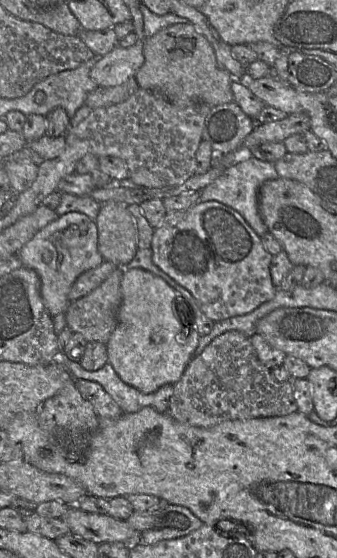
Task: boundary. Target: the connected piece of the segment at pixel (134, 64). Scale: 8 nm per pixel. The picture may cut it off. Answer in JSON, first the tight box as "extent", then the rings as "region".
{"extent":[90,40,144,86],"region":[[[138,40],[130,47],[117,45],[99,57],[90,71],[90,77],[98,86],[121,85],[128,79],[134,78],[144,61],[143,40]]]}

